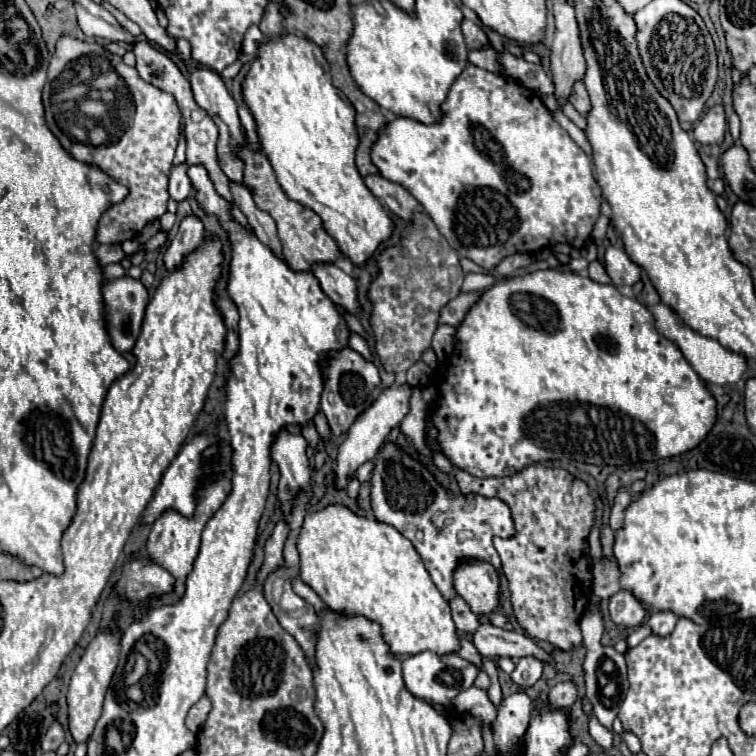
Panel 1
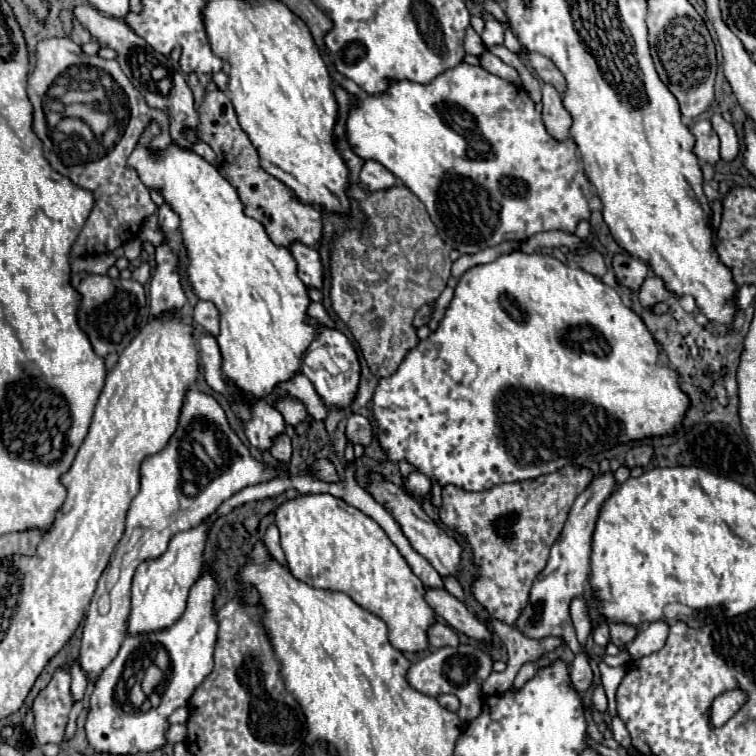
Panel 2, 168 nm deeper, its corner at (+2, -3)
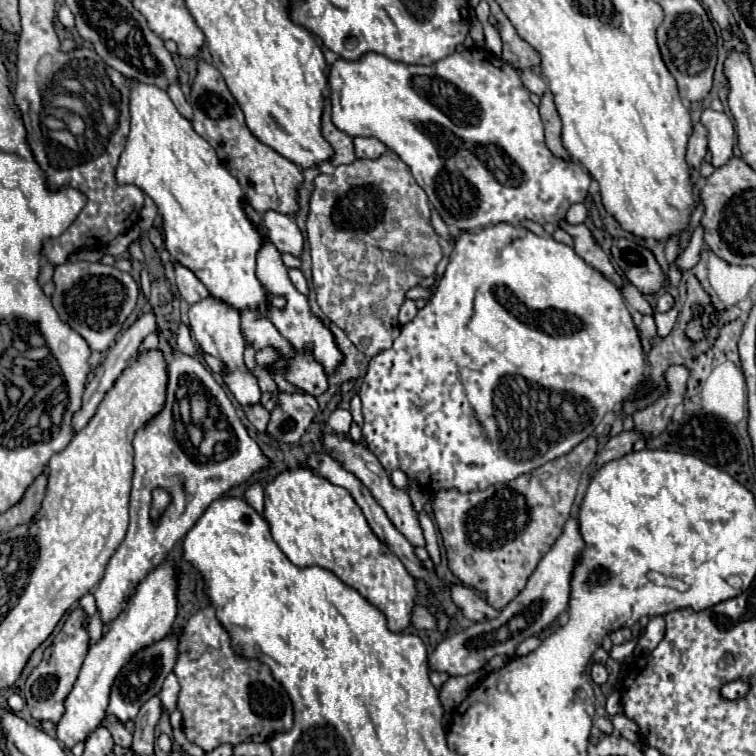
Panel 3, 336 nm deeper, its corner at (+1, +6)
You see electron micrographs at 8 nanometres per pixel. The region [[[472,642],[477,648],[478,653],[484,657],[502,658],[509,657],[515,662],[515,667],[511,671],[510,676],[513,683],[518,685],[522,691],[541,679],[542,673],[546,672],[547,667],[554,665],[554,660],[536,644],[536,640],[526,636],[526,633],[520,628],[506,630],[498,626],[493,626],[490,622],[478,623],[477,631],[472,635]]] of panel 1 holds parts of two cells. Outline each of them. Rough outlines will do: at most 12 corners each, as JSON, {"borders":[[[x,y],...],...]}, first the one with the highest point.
{"borders":[[[478,623],[472,637],[484,657],[515,662],[536,655],[547,667],[553,658],[520,628]],[[536,655],[515,661],[511,680],[525,691],[541,679],[546,668]]]}

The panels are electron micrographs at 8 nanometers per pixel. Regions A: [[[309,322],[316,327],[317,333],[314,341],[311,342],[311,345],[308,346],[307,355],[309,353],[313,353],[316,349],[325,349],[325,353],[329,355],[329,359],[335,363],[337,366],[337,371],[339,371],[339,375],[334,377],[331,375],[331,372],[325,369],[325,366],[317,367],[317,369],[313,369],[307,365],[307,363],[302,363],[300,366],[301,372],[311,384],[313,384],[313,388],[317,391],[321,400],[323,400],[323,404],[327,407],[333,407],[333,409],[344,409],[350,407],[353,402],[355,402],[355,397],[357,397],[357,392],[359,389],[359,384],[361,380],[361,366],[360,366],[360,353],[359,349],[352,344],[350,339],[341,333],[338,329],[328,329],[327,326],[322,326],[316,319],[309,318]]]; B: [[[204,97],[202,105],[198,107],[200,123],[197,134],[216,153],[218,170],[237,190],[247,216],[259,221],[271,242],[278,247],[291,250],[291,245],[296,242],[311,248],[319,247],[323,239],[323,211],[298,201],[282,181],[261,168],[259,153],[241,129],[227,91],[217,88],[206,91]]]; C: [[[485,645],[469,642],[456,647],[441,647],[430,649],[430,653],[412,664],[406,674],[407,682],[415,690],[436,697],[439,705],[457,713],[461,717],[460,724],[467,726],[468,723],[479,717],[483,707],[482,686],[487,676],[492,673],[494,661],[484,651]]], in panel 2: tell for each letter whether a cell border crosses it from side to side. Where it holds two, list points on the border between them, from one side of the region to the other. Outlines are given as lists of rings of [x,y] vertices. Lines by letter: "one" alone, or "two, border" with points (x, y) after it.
A: one
B: one
C: two, border (437, 698), (445, 693), (454, 694), (458, 698), (459, 710)

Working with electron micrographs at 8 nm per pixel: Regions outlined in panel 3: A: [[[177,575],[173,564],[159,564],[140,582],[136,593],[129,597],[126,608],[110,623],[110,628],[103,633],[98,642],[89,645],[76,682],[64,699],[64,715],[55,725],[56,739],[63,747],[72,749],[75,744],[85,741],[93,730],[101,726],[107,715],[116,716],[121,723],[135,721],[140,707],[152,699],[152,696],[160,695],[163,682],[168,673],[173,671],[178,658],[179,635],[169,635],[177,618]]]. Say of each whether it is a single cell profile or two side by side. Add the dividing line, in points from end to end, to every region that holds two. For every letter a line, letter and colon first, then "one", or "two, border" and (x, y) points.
A: two, border (168, 635), (141, 648), (120, 669), (111, 685), (106, 709), (107, 714)

